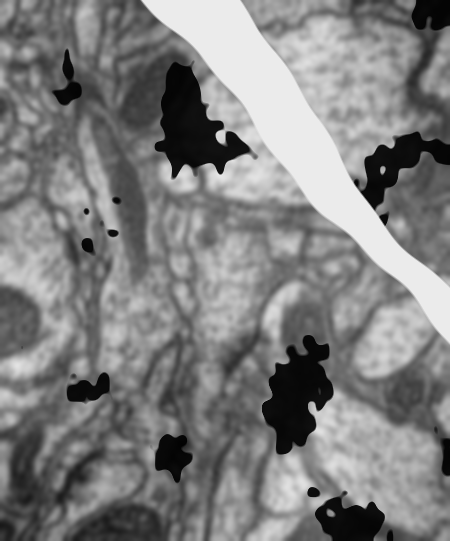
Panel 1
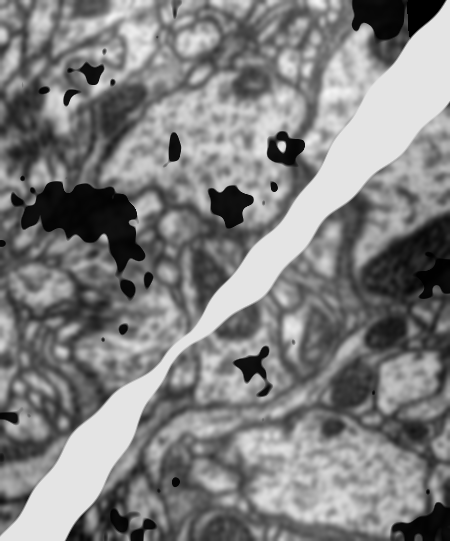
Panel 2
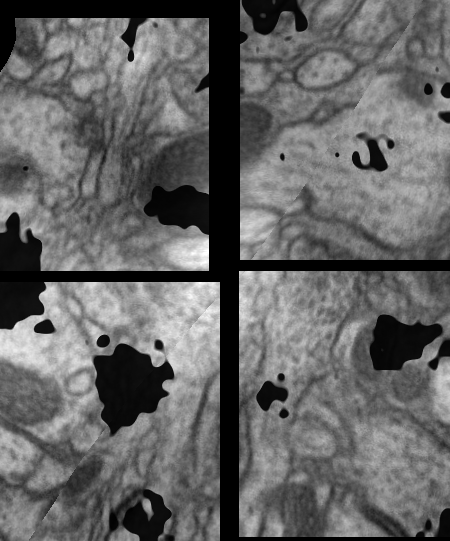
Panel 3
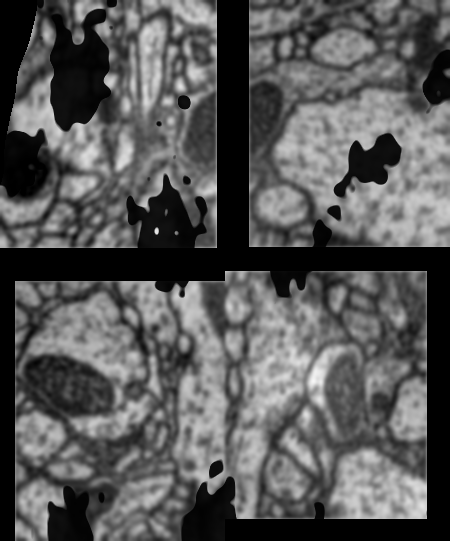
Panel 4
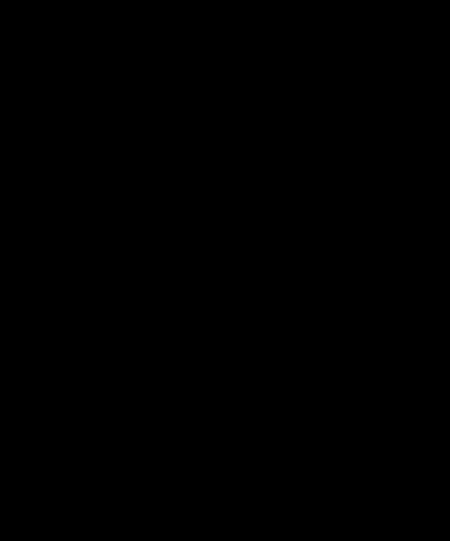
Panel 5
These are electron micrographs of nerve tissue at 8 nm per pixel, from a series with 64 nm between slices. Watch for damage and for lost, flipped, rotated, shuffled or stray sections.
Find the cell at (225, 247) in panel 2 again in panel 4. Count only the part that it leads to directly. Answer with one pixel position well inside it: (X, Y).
(288, 323)

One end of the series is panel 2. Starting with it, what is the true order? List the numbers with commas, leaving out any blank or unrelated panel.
2, 3, 4, 1

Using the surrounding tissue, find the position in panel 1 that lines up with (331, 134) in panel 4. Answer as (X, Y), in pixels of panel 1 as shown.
(232, 103)

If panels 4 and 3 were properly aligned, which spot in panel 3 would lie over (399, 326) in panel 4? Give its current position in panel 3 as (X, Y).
(432, 311)

